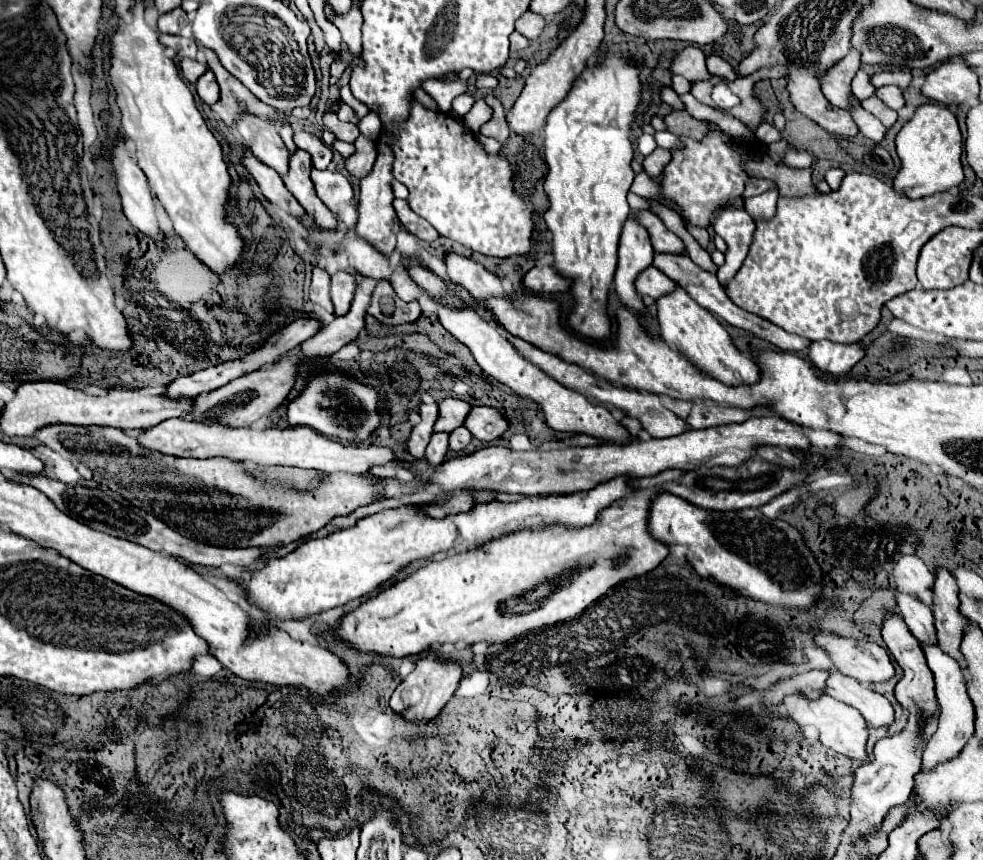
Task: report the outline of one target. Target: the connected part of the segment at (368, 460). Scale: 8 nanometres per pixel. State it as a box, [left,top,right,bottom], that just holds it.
[139,418,395,472]

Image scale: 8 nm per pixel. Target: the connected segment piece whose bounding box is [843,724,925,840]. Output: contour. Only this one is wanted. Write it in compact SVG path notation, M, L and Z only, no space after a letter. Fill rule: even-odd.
M907 724L901 734L887 736L877 742L873 758L855 770L855 784L851 790L851 822L843 830L843 840L855 840L871 828L877 828L889 808L909 800L913 776L921 770L923 742L925 738L917 734L917 724Z

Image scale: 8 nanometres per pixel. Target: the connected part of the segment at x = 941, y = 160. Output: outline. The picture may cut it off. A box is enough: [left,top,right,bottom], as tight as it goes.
[893,104,963,198]

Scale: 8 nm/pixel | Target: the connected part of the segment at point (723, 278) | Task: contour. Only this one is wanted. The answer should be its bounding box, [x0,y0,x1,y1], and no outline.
[715,206,755,286]

